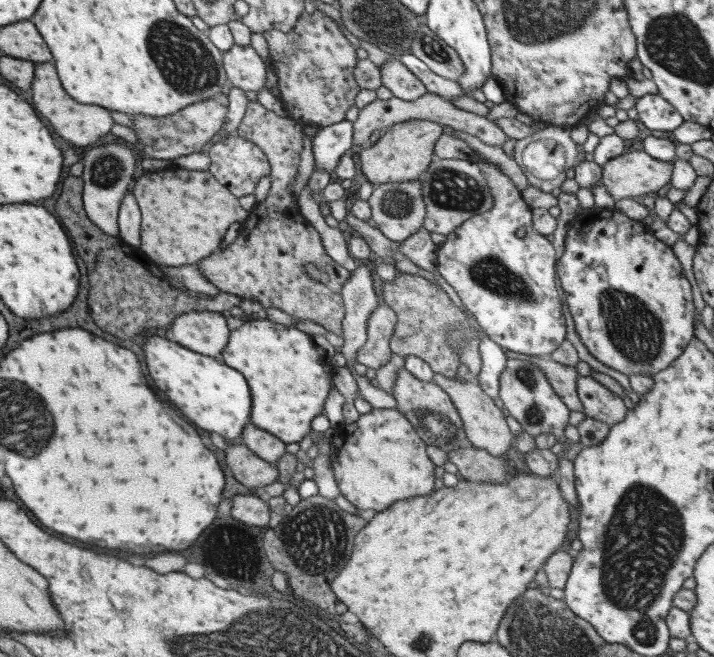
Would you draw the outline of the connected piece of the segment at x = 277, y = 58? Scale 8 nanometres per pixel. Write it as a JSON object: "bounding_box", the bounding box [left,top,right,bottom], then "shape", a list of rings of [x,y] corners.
{"bounding_box":[265,10,360,127],"shape":[[[303,10],[294,32],[299,50],[281,50],[277,34],[265,34],[270,66],[277,77],[283,108],[289,118],[303,124],[325,127],[343,120],[345,111],[353,105],[353,98],[360,90],[353,77],[358,62],[355,49],[349,45],[336,23],[318,10],[311,15]]]}

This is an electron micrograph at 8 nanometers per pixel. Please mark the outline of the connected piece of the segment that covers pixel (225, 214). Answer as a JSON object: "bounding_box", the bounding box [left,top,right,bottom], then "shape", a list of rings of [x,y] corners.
{"bounding_box":[133,167,248,266],"shape":[[[170,167],[168,170],[150,171],[137,178],[133,196],[141,212],[141,252],[156,264],[185,266],[199,262],[217,250],[225,230],[233,222],[246,223],[248,212],[239,206],[223,185],[219,186],[208,171],[190,171]]]}

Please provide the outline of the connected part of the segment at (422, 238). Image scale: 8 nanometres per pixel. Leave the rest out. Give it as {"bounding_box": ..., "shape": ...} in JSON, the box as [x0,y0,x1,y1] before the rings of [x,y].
{"bounding_box":[398,228,437,272],"shape":[[[419,228],[409,238],[398,243],[400,244],[399,252],[405,255],[407,260],[411,260],[415,266],[424,271],[435,272],[437,245],[431,241],[426,228]]]}

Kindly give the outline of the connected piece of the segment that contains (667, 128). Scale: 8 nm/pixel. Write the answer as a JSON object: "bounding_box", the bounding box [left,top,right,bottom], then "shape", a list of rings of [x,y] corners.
{"bounding_box":[634,94,684,134],"shape":[[[645,94],[634,102],[637,120],[655,134],[673,131],[684,121],[682,116],[658,94]]]}

